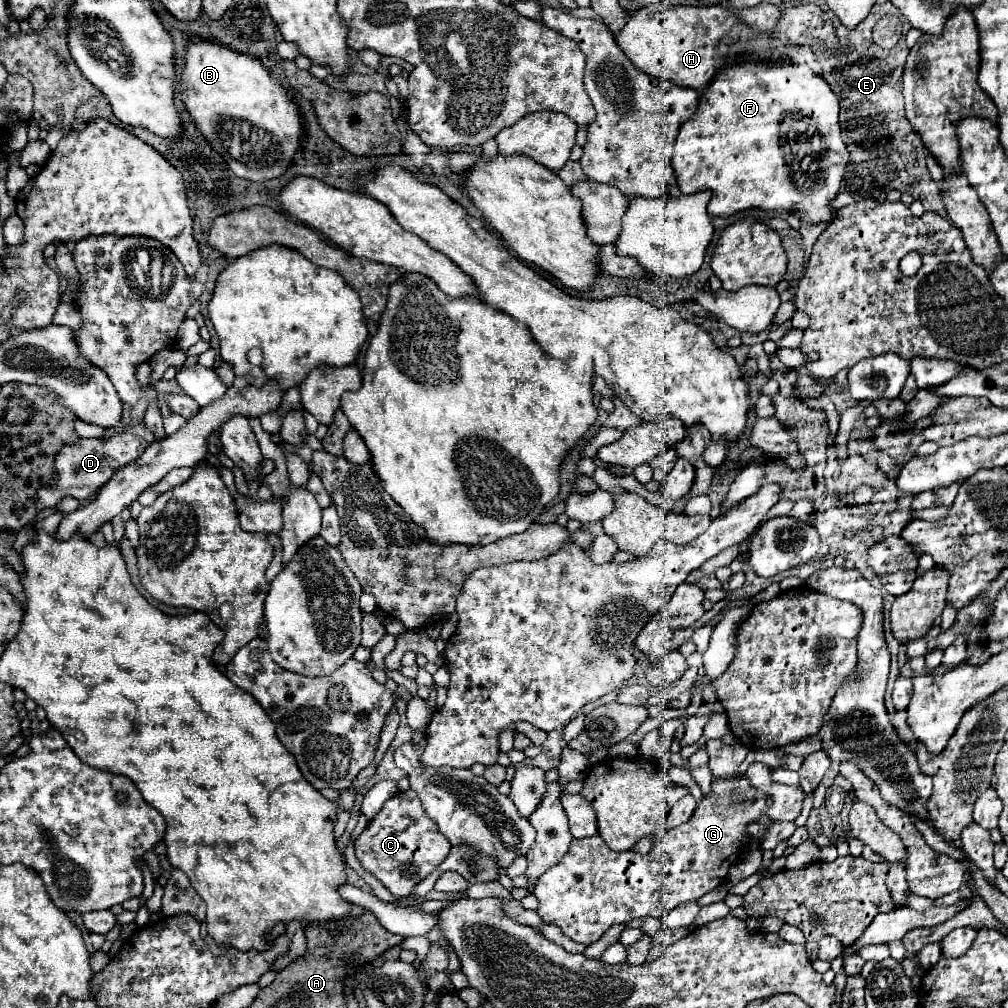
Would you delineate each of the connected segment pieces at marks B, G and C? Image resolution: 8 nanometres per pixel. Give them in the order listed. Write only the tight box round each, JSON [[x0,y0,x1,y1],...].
[[177,40,301,180],[533,776,767,944],[355,792,449,896]]

